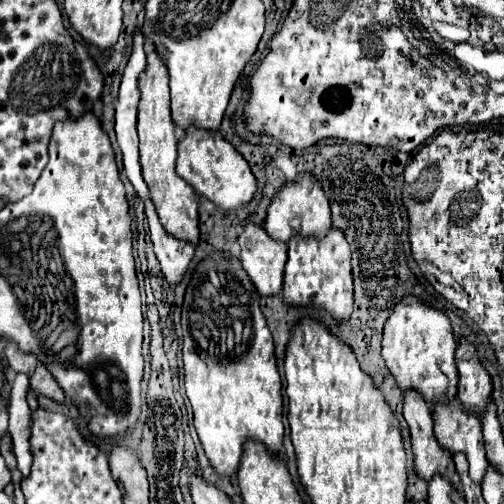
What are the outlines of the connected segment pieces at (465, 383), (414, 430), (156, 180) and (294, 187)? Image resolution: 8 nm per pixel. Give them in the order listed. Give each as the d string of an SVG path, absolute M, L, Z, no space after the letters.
M459 340L459 344L457 344L455 364L459 370L459 394L457 394L457 398L463 404L465 412L481 418L481 412L493 402L491 378L481 368L481 364L475 356L475 348L465 340Z
M405 392L405 406L403 406L403 418L409 424L411 432L411 450L413 450L413 470L419 478L431 480L433 476L445 476L457 490L461 486L461 480L457 476L453 458L449 458L449 452L445 452L435 436L433 436L433 418L431 408L417 392Z
M147 56L147 70L141 74L141 102L139 102L139 154L141 154L141 170L143 180L149 186L151 202L157 210L161 226L169 236L177 236L177 240L185 240L193 246L199 244L199 212L197 212L197 196L195 190L175 172L177 160L177 142L173 136L173 120L169 110L169 78L161 56Z
M301 174L289 182L269 206L265 230L271 238L283 242L289 242L291 236L317 236L317 240L321 240L321 236L327 236L331 232L331 210L321 184L311 174Z

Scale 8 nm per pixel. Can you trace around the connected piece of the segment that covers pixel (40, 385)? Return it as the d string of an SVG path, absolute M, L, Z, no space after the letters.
M43 364L37 366L35 374L31 376L31 390L37 392L37 394L43 394L55 402L65 402L65 394L63 390L57 386L55 378L45 370Z

